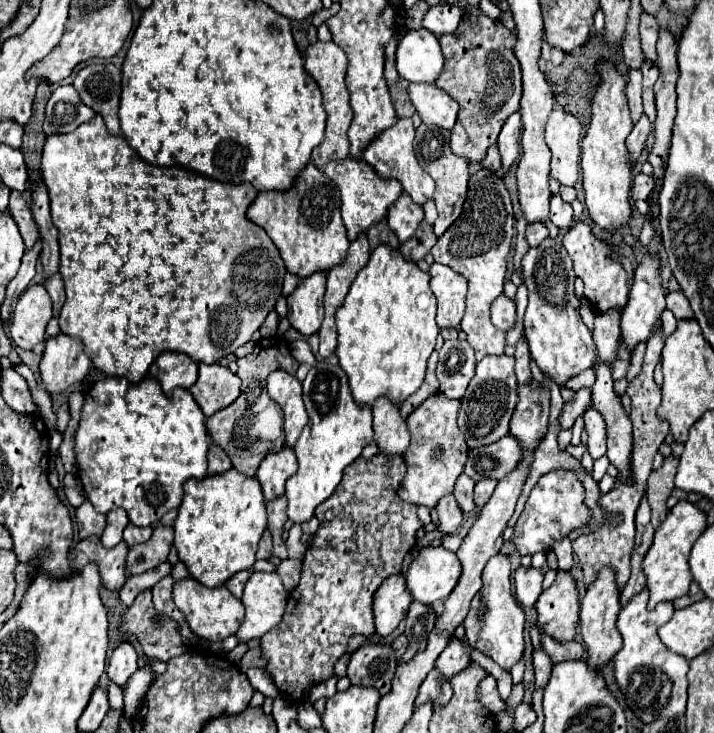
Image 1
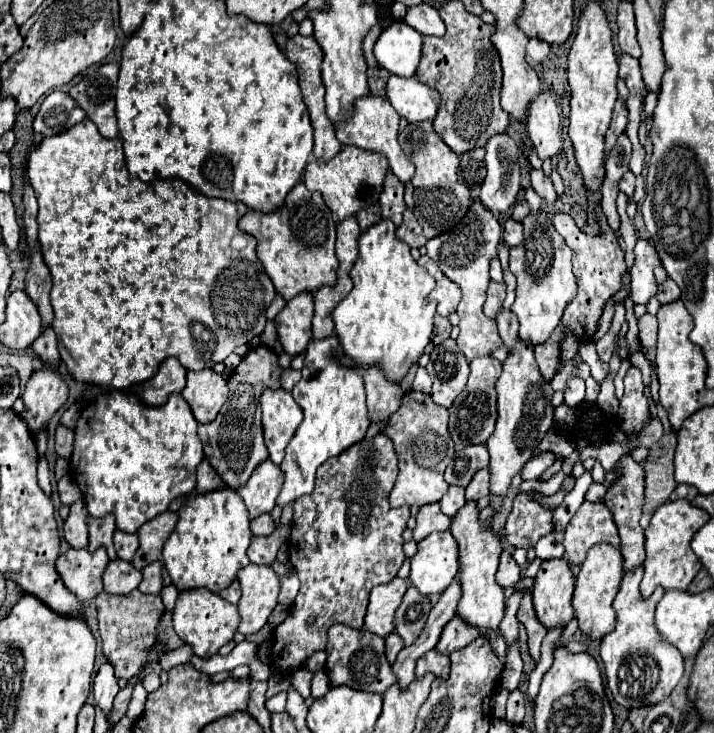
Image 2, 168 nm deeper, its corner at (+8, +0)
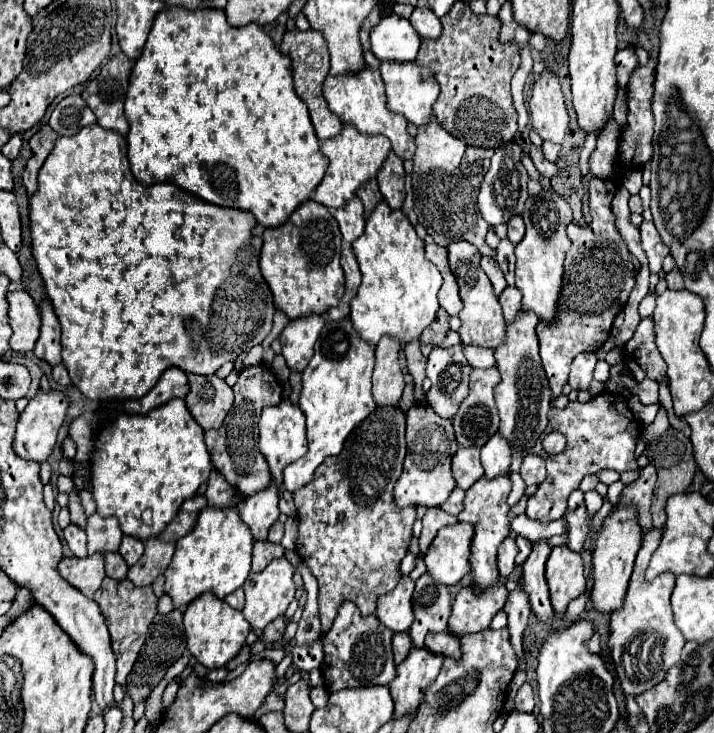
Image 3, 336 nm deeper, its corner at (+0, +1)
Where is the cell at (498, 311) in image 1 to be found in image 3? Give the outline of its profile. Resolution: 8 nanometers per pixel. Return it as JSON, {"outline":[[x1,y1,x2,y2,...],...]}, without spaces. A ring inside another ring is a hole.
{"outline":[[481,256,481,268,485,270,487,278,491,280,491,284,495,288,495,294,499,294,507,286,507,282,505,282,505,276,503,276,497,260,491,258,491,256]]}

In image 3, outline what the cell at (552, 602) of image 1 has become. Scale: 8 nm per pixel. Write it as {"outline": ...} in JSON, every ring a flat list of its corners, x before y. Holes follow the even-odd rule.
{"outline":[[555,546,547,558,547,582,555,612,565,612,567,604,587,586,581,556,567,546]]}

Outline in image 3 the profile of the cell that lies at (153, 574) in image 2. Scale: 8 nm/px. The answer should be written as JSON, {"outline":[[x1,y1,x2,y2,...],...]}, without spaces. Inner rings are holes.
{"outline":[[149,538,145,542,145,554,127,572,127,580,135,586,149,586,163,570,169,566,175,552,173,542,163,542,159,538]]}

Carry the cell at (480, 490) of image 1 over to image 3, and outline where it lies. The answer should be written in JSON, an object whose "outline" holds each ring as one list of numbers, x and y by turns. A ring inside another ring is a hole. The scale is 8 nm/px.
{"outline":[[501,434,491,436,489,442,481,448,481,462,483,462,487,478,495,478,499,474,509,472,511,446,507,444,507,440,503,440]]}

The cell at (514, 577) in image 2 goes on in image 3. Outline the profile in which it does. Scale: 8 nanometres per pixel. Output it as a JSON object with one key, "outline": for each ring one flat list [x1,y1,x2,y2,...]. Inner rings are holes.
{"outline":[[507,536,501,546,499,546,499,554,497,554,497,566,499,566,499,576,507,578,509,574,513,574,515,570,515,556,517,556,517,544,511,536]]}

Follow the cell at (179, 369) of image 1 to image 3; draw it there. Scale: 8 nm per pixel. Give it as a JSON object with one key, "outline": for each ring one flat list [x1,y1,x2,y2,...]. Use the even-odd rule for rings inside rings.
{"outline":[[169,368,167,372,163,372,163,376,151,388,151,392,147,392,141,398,141,414,147,414,151,408,157,408,173,398,185,398,187,392,189,392,187,374,177,368]]}

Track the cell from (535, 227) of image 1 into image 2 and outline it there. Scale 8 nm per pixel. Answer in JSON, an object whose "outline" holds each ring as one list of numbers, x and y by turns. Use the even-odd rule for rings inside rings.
{"outline":[[507,219,505,223,505,229,503,229,503,239,509,247,515,247,515,245,521,245,523,243,523,225,513,221,513,219]]}

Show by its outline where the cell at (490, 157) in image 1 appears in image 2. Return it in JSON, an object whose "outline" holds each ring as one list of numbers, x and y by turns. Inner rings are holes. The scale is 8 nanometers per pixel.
{"outline":[[483,147,481,149,471,149,471,151,461,155,459,181,463,181,469,189,479,187,483,183,483,177,485,177,483,157,485,157,485,149]]}

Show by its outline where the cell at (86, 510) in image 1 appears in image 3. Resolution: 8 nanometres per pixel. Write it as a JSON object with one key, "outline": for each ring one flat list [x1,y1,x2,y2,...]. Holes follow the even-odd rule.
{"outline":[[69,524,63,530,63,536,65,536,65,542,67,542,69,550,73,552,73,556,77,556,77,558,85,558,87,556,87,536,85,536,85,530,81,530,75,524]]}

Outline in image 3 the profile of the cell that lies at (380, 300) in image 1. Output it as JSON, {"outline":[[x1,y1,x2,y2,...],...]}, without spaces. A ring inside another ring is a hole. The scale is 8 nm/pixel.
{"outline":[[379,202,371,216,367,218,365,232,353,242,353,252,357,256,357,264,361,270,361,286,357,296,351,300,351,322,359,336,367,342,377,344,383,334,399,338,401,344,413,342,421,336,421,332,435,320,435,312,439,310,437,292,441,288,441,274,425,258,425,242,417,236,409,218,401,210,391,210,387,202]]}

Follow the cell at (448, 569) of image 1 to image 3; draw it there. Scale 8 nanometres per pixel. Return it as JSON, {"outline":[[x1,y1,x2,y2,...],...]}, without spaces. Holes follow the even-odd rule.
{"outline":[[457,522,437,532,431,548,423,554,427,572,439,584,457,584,469,572,473,524]]}

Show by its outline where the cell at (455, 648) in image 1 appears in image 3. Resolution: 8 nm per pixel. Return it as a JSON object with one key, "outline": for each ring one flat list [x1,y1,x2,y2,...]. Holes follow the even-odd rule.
{"outline":[[503,582,493,584,483,592,475,592,473,586,463,586,453,602,453,614,449,620,449,632,465,636,489,628,493,616,503,608,509,592]]}

